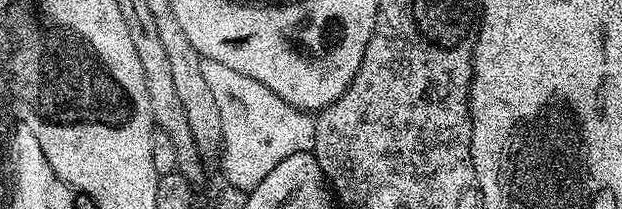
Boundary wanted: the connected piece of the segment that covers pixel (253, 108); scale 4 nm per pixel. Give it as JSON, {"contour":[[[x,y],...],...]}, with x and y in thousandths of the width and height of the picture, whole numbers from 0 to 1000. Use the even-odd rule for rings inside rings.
{"contour":[[[330,287],[323,297],[323,335],[333,402],[349,464],[349,526],[355,526],[355,622],[359,627],[359,718],[355,789],[359,842],[375,900],[412,900],[465,737],[500,727],[506,699],[506,584],[502,541],[486,536],[458,488],[432,411],[413,392],[407,373],[394,373],[381,354],[368,316],[355,316],[355,297]]]}

